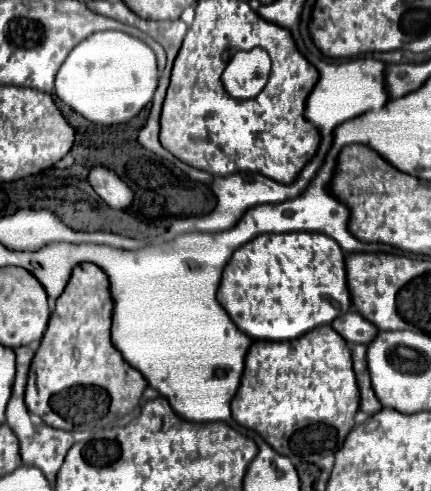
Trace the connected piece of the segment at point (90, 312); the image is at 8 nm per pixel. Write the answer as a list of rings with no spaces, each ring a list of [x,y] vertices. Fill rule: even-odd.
[[[94,263],[76,265],[64,293],[56,301],[54,313],[50,315],[48,329],[32,359],[28,385],[26,385],[28,411],[38,415],[50,427],[64,429],[64,431],[102,429],[138,407],[140,397],[148,387],[148,383],[140,371],[136,371],[132,365],[124,361],[120,351],[110,341],[112,307],[114,307],[114,301],[110,295],[108,275]]]

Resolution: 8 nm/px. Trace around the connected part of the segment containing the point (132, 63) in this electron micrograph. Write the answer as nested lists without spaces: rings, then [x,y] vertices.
[[[102,31],[84,39],[56,75],[56,95],[76,113],[98,125],[120,125],[136,117],[154,97],[158,63],[154,51],[122,31]]]

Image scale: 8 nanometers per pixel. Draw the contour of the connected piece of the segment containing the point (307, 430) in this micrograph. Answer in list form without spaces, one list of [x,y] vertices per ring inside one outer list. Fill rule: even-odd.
[[[330,325],[316,327],[300,339],[290,339],[284,343],[272,341],[254,341],[246,355],[246,369],[242,385],[232,399],[232,417],[260,433],[266,443],[274,445],[276,451],[288,455],[294,463],[310,461],[322,471],[330,471],[334,465],[336,451],[344,445],[346,435],[354,427],[354,415],[360,409],[360,387],[352,367],[352,353],[342,335],[338,335]]]

